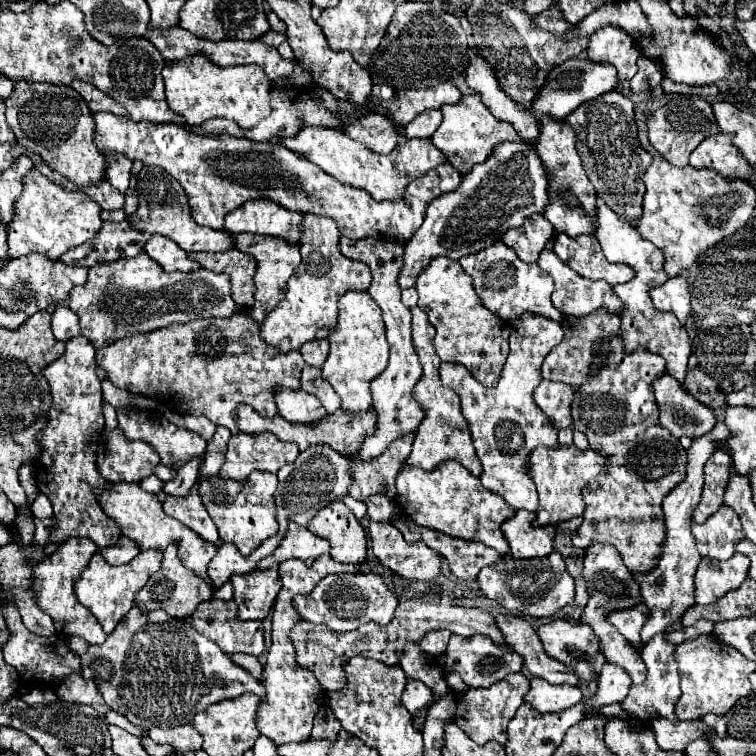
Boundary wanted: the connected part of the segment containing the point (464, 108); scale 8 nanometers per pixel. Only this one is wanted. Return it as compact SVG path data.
M479 94L463 96L457 104L443 106L441 112L443 112L443 122L437 128L437 132L431 136L431 142L447 156L449 164L461 176L469 174L475 164L485 162L493 154L493 148L497 144L513 142L519 138L515 128L511 128L511 124L499 122L497 118L493 118L493 114L489 114L489 110L487 110L487 106L483 106Z

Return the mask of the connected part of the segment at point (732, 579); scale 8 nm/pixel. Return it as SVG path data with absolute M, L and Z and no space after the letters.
M739 552L725 562L701 558L695 572L695 602L707 606L719 600L723 594L739 588L747 578L747 570L749 558Z

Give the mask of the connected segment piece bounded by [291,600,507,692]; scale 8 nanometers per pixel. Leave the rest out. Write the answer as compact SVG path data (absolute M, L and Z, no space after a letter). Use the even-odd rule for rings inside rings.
M403 600L397 610L395 618L391 620L389 626L381 626L375 622L369 622L365 626L359 626L355 632L347 634L337 634L331 628L323 624L311 624L305 620L299 620L293 630L291 630L291 642L295 646L295 658L301 668L307 668L315 674L323 690L333 692L341 690L345 686L345 672L343 664L353 658L353 656L367 656L375 658L379 662L385 662L387 666L399 664L399 656L403 652L405 642L413 640L419 642L427 632L431 630L451 630L453 634L459 636L475 636L475 634L485 634L499 646L507 646L503 642L503 634L499 634L497 622L493 614L479 610L479 608L465 608L465 606L447 606L447 604L433 604L433 602L423 602L423 600Z

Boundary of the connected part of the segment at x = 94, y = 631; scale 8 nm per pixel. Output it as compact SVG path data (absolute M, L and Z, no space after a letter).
M69 538L65 544L61 544L51 556L41 560L33 568L33 590L35 590L35 600L43 612L47 612L55 628L61 636L81 636L89 644L103 644L107 634L99 626L99 620L93 616L89 608L85 608L77 596L75 596L75 580L79 578L81 570L87 566L89 558L97 552L97 546L87 540L87 538Z

